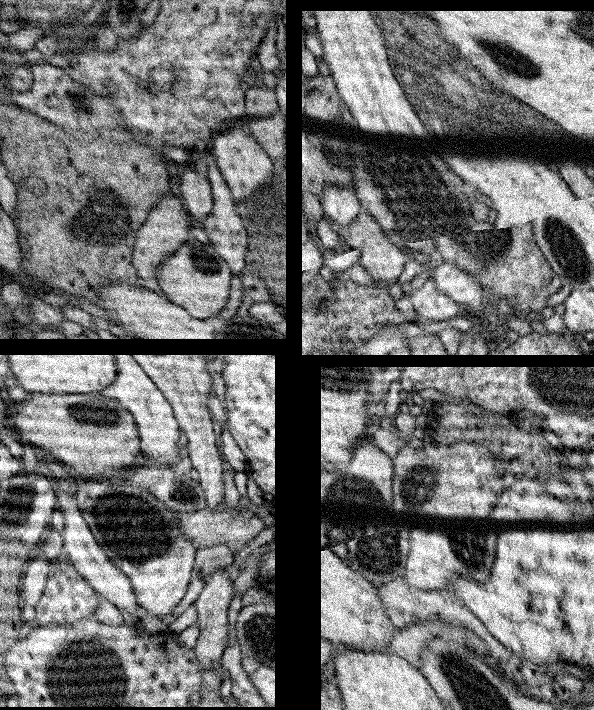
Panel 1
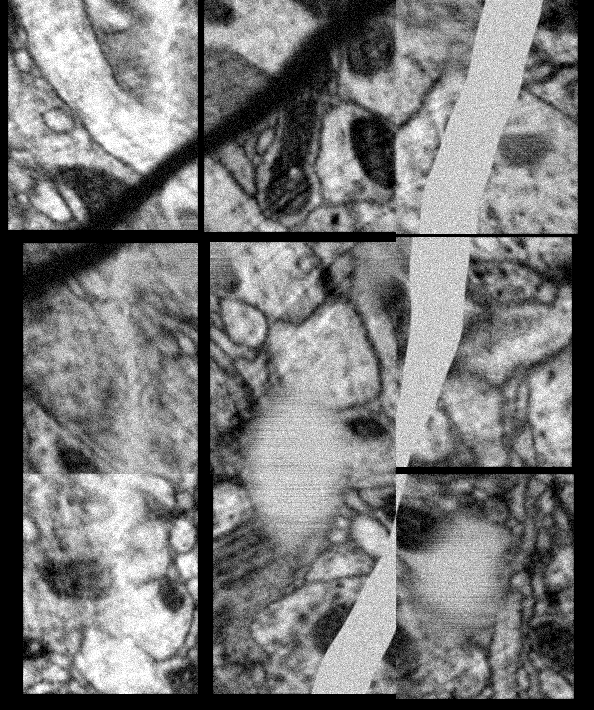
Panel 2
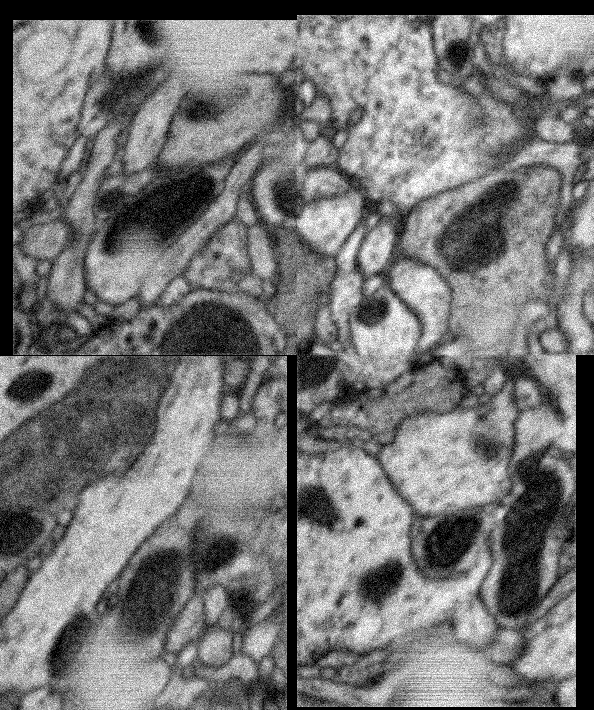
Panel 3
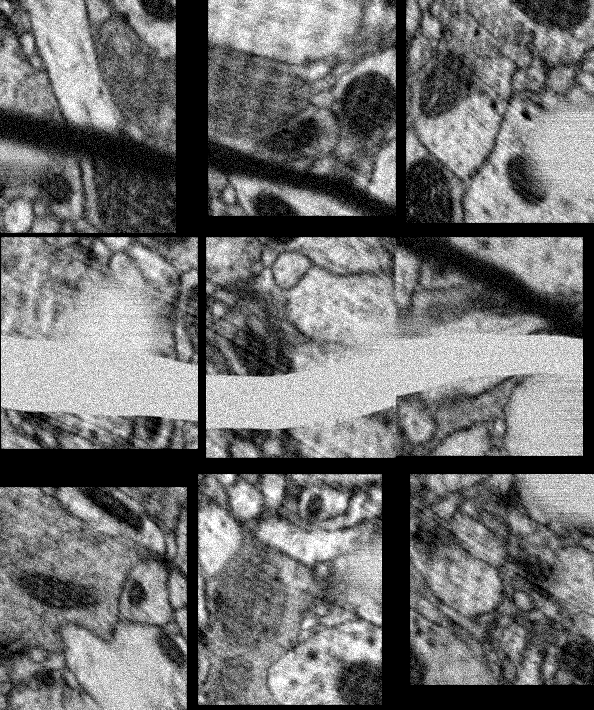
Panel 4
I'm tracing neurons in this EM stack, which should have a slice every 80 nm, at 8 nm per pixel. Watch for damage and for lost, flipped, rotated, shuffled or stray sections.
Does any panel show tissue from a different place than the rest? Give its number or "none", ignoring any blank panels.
none

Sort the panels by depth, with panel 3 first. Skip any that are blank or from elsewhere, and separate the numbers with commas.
3, 1, 2, 4

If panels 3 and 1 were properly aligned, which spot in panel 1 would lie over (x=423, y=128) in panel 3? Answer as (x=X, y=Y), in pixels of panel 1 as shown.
(x=160, y=74)

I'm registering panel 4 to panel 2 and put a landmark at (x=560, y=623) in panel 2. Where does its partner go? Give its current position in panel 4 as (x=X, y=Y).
(x=587, y=640)

